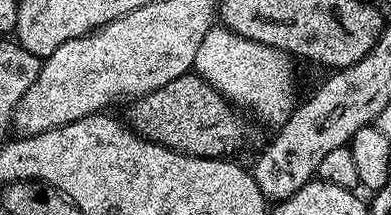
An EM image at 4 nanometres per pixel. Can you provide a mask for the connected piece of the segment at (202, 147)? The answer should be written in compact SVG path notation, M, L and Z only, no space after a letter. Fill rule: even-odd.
M195 72L171 80L165 87L136 99L129 107L127 122L143 138L190 154L196 158L233 156L245 142L245 122L242 111L230 104L207 80Z

